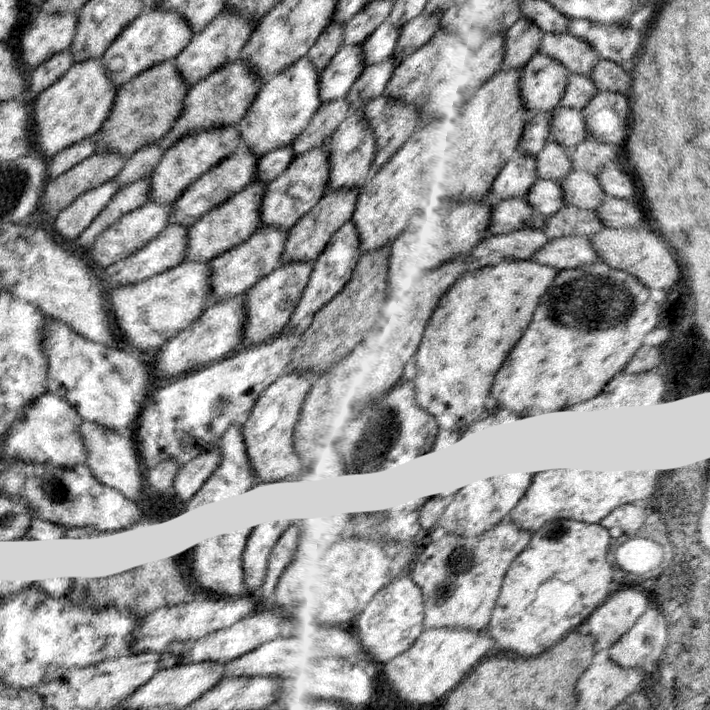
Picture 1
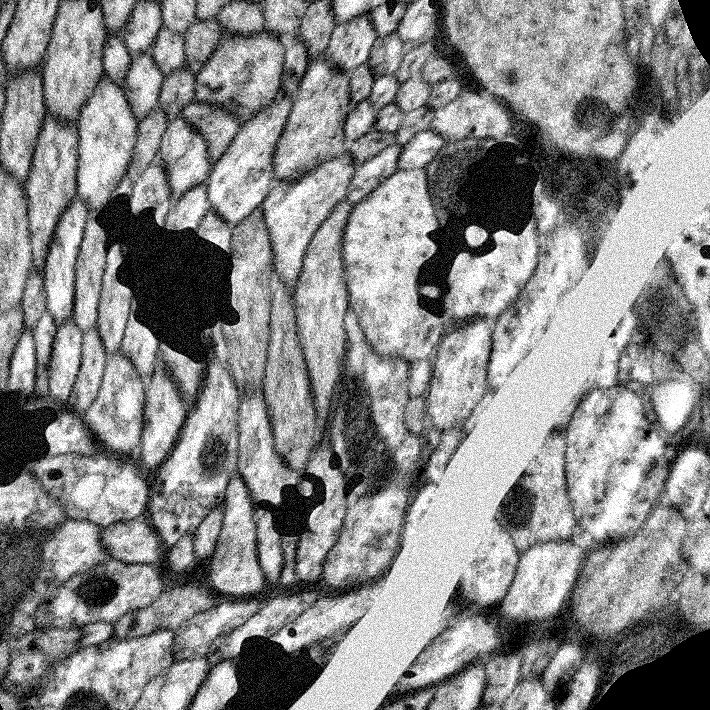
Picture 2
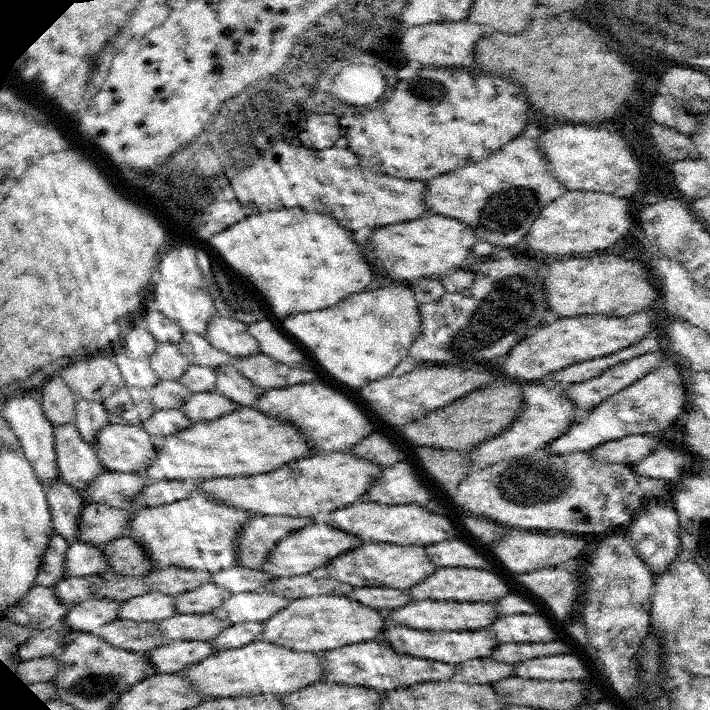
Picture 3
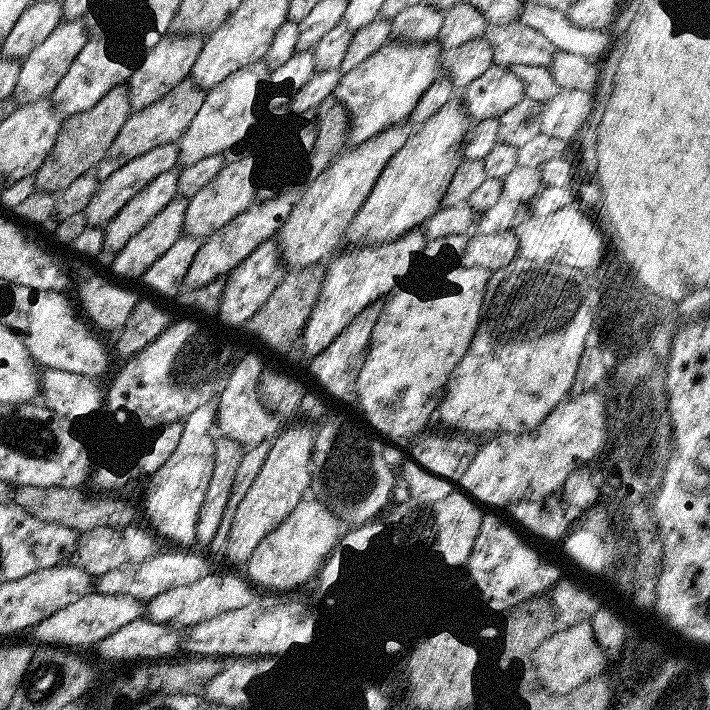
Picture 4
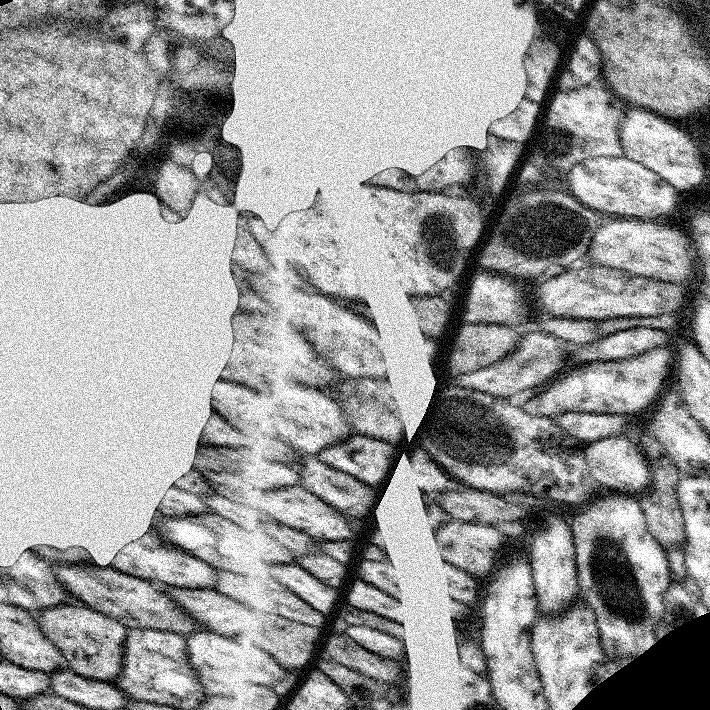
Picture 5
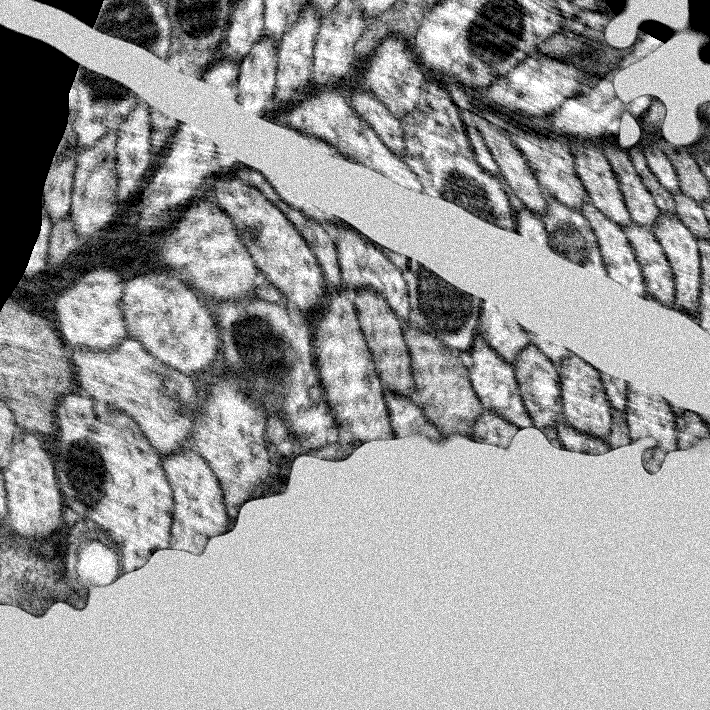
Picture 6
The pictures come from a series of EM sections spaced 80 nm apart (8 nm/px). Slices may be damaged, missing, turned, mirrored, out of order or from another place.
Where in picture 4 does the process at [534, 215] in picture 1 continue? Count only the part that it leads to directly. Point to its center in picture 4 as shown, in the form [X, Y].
[458, 220]

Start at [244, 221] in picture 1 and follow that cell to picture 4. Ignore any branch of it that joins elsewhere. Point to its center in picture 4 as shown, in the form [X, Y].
[150, 244]

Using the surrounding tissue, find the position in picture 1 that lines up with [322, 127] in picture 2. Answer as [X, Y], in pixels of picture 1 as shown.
[474, 162]

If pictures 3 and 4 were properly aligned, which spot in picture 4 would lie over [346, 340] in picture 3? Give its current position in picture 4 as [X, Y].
[416, 363]

